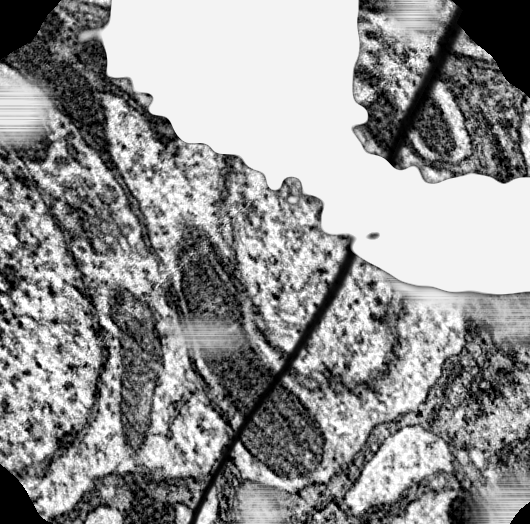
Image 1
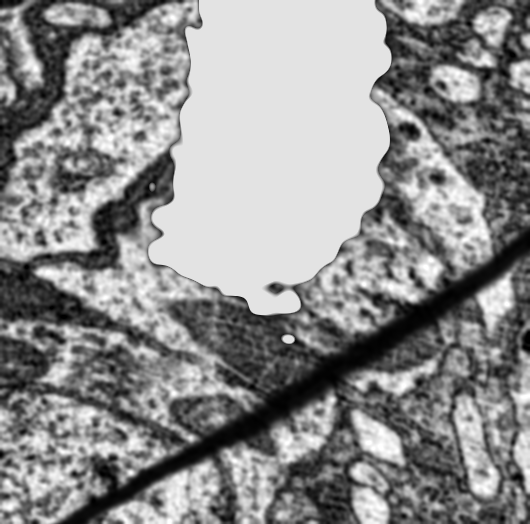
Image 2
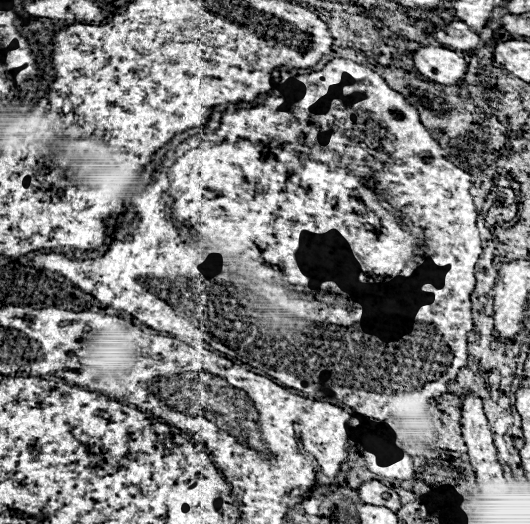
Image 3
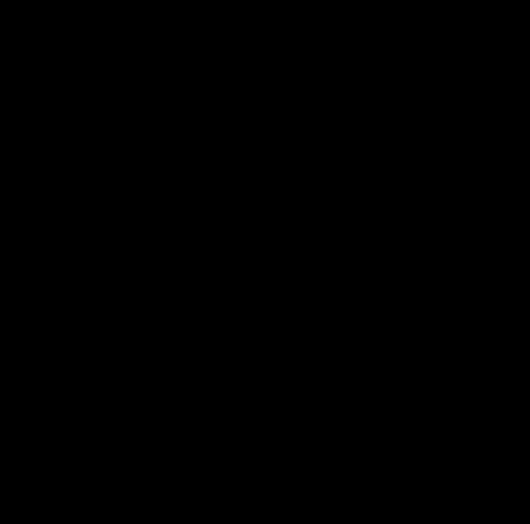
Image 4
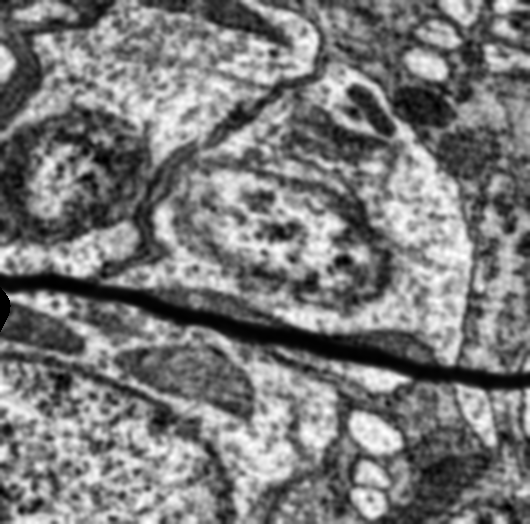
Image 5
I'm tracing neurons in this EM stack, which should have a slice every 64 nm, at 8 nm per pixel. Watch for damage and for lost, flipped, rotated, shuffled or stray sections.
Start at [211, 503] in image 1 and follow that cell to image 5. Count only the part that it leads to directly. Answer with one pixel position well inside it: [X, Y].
[375, 436]

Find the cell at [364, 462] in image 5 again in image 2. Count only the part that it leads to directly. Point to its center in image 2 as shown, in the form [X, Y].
[364, 474]

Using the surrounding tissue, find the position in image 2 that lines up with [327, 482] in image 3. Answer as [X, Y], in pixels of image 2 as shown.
[310, 454]

